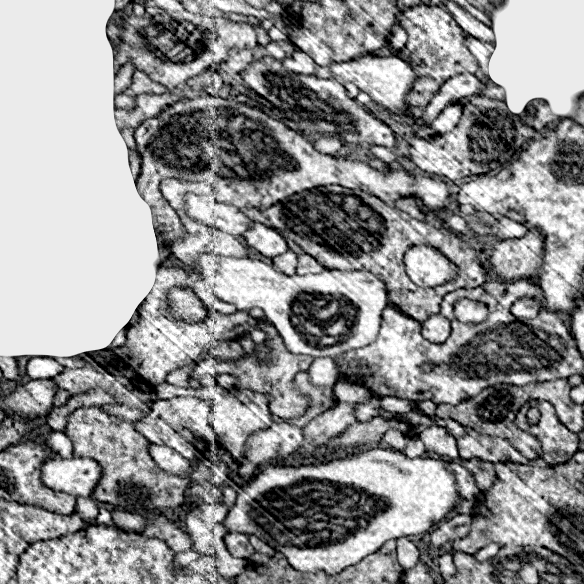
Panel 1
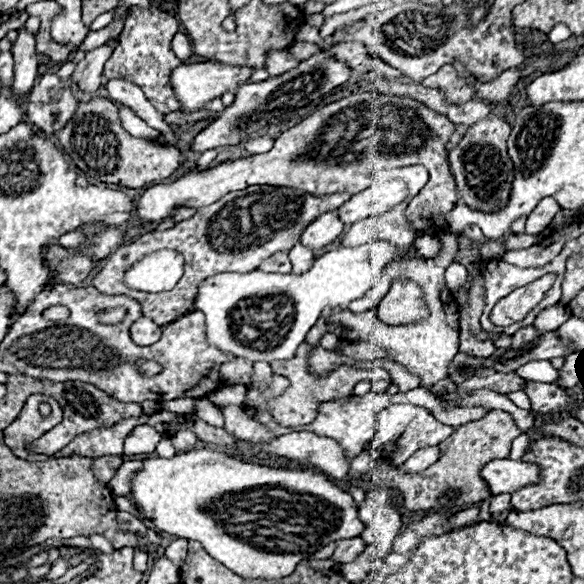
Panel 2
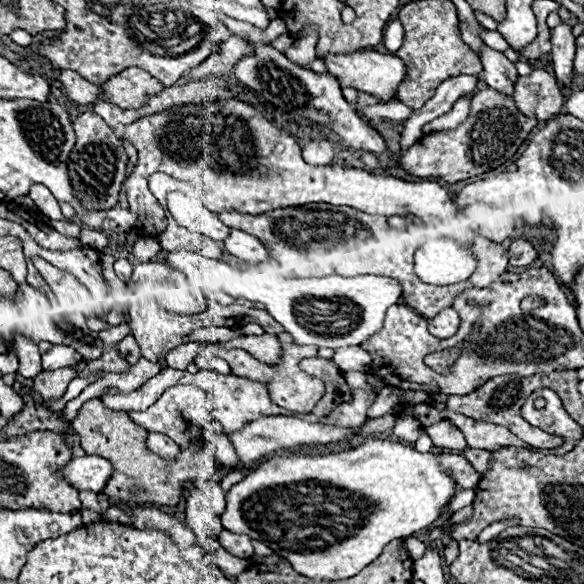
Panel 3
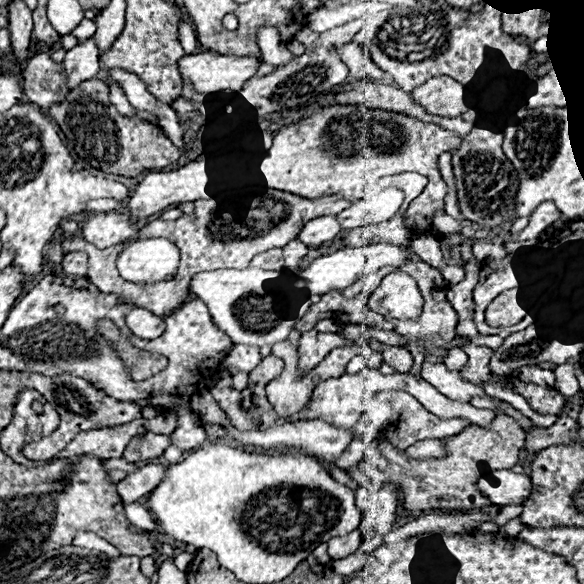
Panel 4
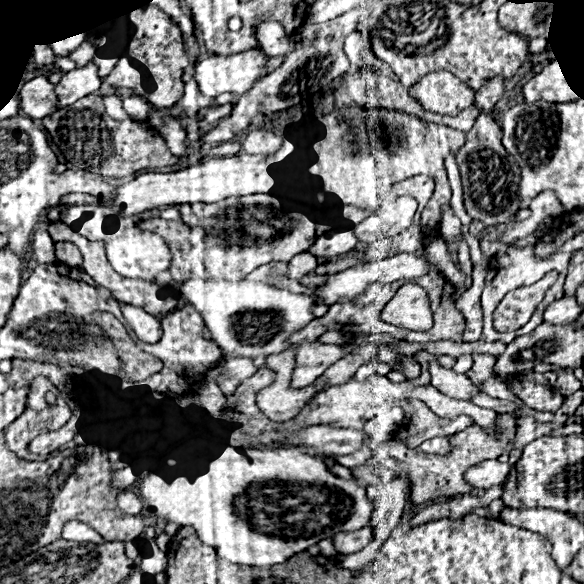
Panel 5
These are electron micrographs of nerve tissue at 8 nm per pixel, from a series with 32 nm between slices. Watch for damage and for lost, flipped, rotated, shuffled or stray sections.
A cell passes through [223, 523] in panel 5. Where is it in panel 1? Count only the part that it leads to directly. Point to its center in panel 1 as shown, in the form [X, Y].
[323, 517]

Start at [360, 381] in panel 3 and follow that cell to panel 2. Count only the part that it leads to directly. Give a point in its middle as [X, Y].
[233, 394]

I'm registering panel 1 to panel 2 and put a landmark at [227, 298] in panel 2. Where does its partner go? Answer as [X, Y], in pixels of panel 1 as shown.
[359, 295]

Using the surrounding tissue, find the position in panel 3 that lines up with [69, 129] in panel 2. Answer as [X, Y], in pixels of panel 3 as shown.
[520, 120]

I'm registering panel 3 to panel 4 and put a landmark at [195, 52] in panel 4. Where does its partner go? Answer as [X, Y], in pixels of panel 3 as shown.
[384, 51]

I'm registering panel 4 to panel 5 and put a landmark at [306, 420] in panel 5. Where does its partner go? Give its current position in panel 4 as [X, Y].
[307, 416]

